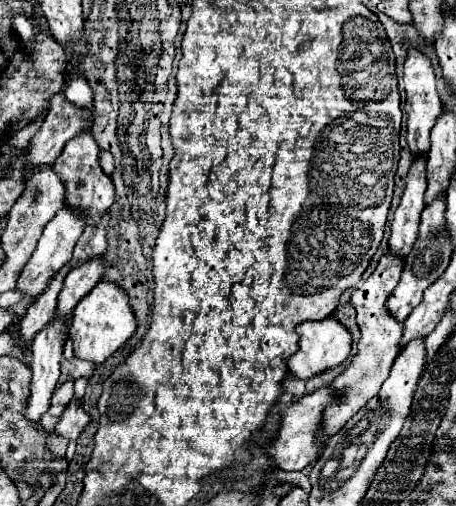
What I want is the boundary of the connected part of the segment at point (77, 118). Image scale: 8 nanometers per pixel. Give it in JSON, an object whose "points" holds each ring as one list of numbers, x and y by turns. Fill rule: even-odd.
{"points":[[63,91,55,93,49,101,49,113,45,117,39,133,29,141,29,161,25,173,39,163,53,165,57,155,63,151,63,145,81,135,83,131,93,129,93,111,71,105]]}

